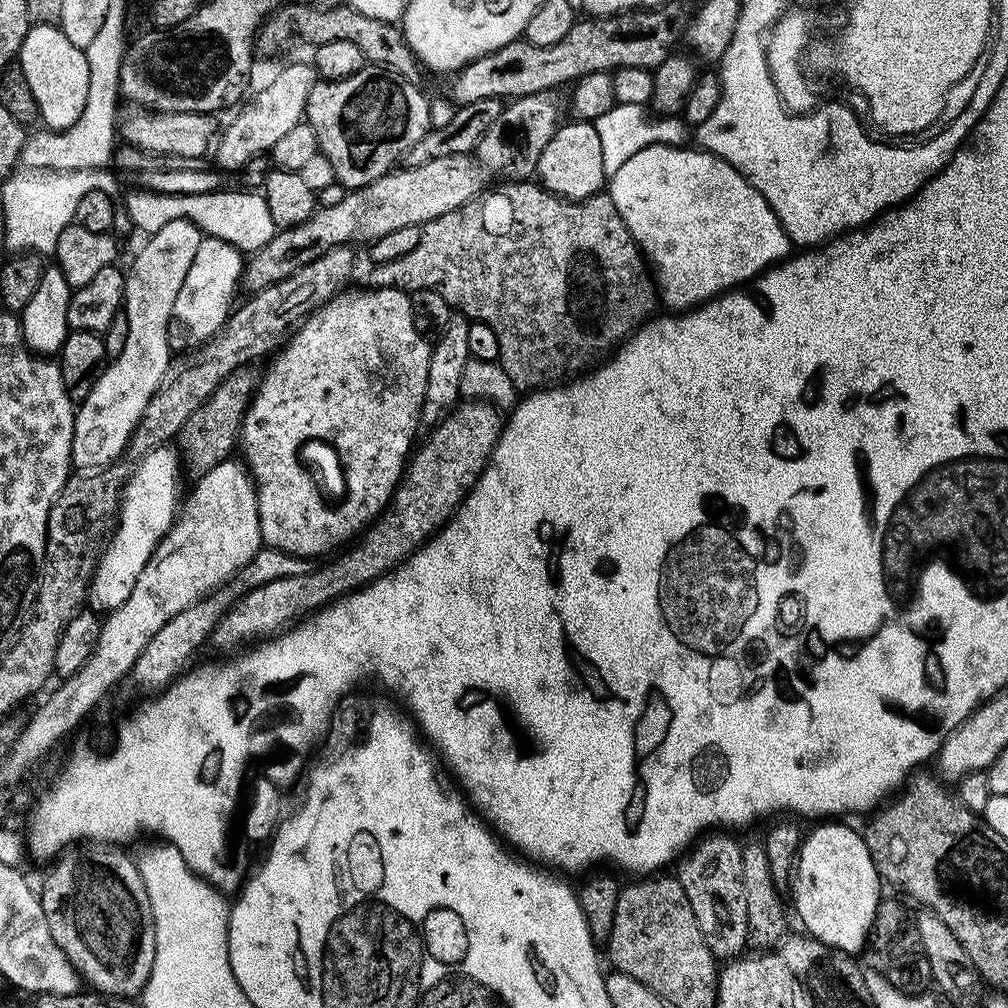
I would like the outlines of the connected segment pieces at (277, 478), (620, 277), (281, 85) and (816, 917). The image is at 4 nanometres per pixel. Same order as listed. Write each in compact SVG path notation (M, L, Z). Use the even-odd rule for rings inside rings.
M309 312L299 327L284 340L279 351L267 361L267 363L269 362L268 369L262 372L262 379L256 389L256 395L252 397L252 402L248 405L248 412L244 415L238 441L242 452L244 448L245 454L248 455L249 461L247 460L247 463L250 465L250 475L252 481L256 483L260 539L267 547L277 548L286 554L295 556L317 558L316 556L330 551L331 548L337 547L336 549L339 549L341 546L347 545L349 543L347 540L352 535L355 537L361 529L371 525L383 513L392 499L392 493L396 491L396 485L400 483L400 478L404 475L406 457L414 448L412 439L416 436L416 428L421 427L420 411L426 394L426 374L430 374L431 357L432 344L422 339L418 330L414 330L412 316L317 316L315 312ZM304 440L320 440L331 451L344 456L344 472L348 472L348 500L344 500L344 504L340 504L340 508L332 508L332 512L328 512L328 508L324 508L324 504L320 504L320 496L316 496L316 488L312 488L312 484L308 484L308 476L304 476L304 468L300 468L300 464L296 464L296 448L300 448L300 444L304 444Z
M504 182L501 185L501 188L489 187L470 202L458 206L458 210L450 210L450 214L442 214L442 218L434 218L430 223L423 225L420 228L418 246L414 246L410 254L402 254L402 258L394 258L394 262L375 265L371 269L373 272L369 274L367 283L373 288L397 288L409 294L423 288L442 294L442 298L446 298L448 305L459 315L478 324L488 324L490 330L498 334L500 351L498 362L506 370L506 374L510 374L510 382L514 382L517 389L539 390L555 385L559 381L556 379L566 375L567 372L586 367L591 362L592 356L607 357L613 349L622 345L655 313L652 311L656 308L656 300L658 304L658 288L651 280L640 247L636 245L636 240L630 234L622 214L618 214L618 206L614 206L611 196L597 194L577 202L563 200L561 196L547 192L536 182Z
M311 63L286 65L248 105L245 103L239 109L241 112L233 118L232 125L223 129L218 140L220 149L216 152L215 165L224 172L238 170L243 164L250 163L259 152L271 153L274 142L280 141L291 128L304 120L306 98L310 98L310 90L317 79L316 69Z
M820 822L812 833L803 837L800 854L796 862L794 879L790 885L792 900L796 903L796 912L804 923L803 931L830 944L840 952L856 954L869 943L872 926L876 921L876 909L882 901L880 884L882 877L876 871L876 864L870 858L870 850L866 846L863 835L840 822Z

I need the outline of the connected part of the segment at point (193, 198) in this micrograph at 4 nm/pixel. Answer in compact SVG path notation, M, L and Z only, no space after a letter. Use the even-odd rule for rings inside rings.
M141 188L135 191L126 198L126 210L131 222L148 236L170 221L184 218L199 227L203 235L234 245L241 253L251 254L266 246L278 231L268 210L267 200L257 191L254 193L221 188L217 192L194 195L174 195Z

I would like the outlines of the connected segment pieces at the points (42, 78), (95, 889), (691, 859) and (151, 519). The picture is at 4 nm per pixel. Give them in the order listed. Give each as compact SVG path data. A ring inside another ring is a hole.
M35 24L29 27L18 57L27 85L38 104L41 121L49 131L64 131L78 120L86 106L90 86L90 68L84 49L74 46L57 25Z
M84 842L79 846L69 847L67 850L55 857L52 869L48 872L48 877L44 880L44 885L39 885L38 895L40 897L40 905L46 914L46 922L50 926L50 934L54 938L54 942L66 954L66 958L70 962L70 966L76 968L81 981L89 989L95 990L102 996L123 996L125 998L136 998L143 993L146 982L152 973L154 966L154 950L156 949L156 935L154 934L154 914L150 906L150 894L146 894L146 882L142 878L137 861L127 856L125 849L120 846L111 844L97 844L95 842Z
M723 831L701 835L687 849L686 855L679 861L678 879L682 890L686 890L686 898L690 898L690 910L694 910L694 918L698 918L698 930L702 930L706 946L710 946L717 961L727 962L739 957L748 942L746 886L742 886L741 841L720 832Z
M175 447L154 448L137 464L140 465L131 469L123 485L122 495L118 500L118 519L106 547L100 553L100 562L96 565L96 573L92 575L88 590L91 607L104 614L126 602L136 576L146 566L153 550L160 545L160 539L172 529L182 504L182 460Z

